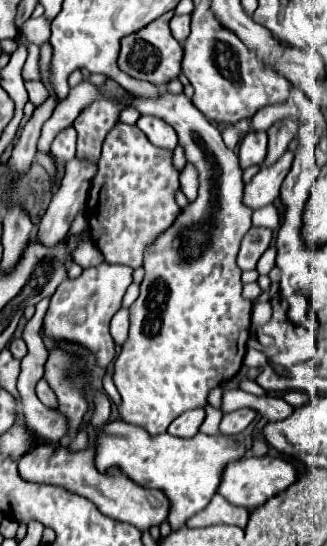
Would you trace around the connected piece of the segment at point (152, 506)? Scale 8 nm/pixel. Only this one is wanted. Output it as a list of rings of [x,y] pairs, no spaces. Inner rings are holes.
[[[41,438],[25,452],[25,456],[21,456],[19,474],[27,482],[57,484],[67,488],[69,492],[81,494],[89,498],[105,516],[133,524],[139,530],[147,530],[155,524],[161,524],[169,512],[169,500],[165,500],[163,492],[141,488],[137,482],[129,480],[129,476],[125,476],[119,468],[109,468],[107,472],[99,472],[95,468],[95,448],[73,452],[67,446],[61,446],[59,442]],[[53,458],[57,458],[59,464],[55,464]]]

